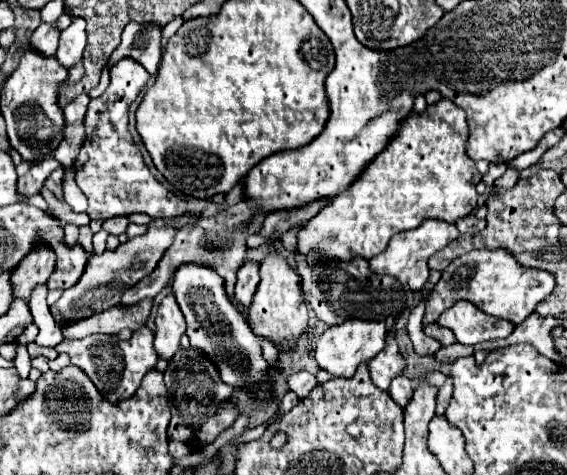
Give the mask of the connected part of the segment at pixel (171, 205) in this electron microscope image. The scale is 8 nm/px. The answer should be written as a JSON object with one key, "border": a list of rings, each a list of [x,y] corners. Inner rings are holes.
{"border":[[[120,60],[110,70],[110,84],[106,92],[92,98],[84,118],[84,144],[74,162],[76,184],[88,198],[86,214],[92,220],[108,220],[114,216],[128,216],[144,212],[152,218],[174,218],[188,214],[188,208],[180,204],[176,194],[166,190],[146,168],[142,154],[138,152],[128,132],[128,108],[146,86],[150,74],[134,60]]]}

